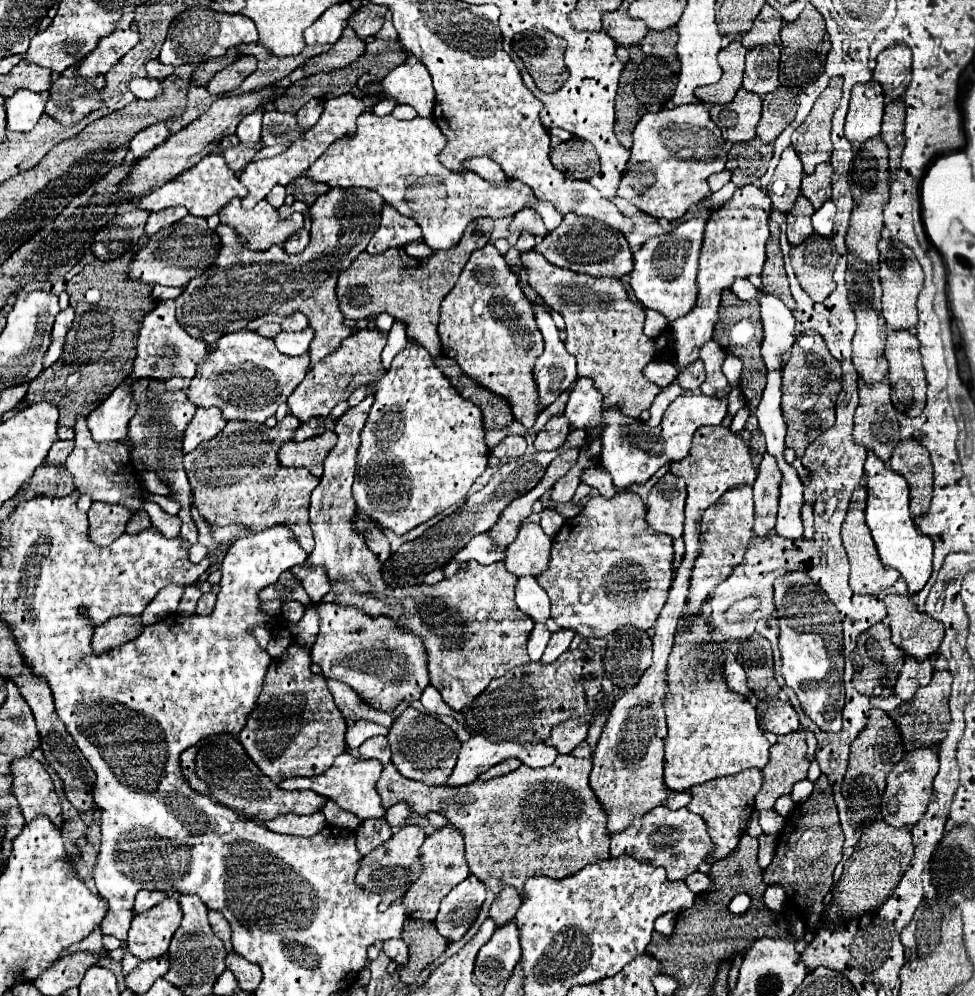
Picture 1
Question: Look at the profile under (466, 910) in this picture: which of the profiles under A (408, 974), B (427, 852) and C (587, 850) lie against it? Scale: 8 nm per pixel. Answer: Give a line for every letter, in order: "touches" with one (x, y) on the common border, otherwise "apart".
A: touches (439, 933)
B: touches (447, 894)
C: touches (478, 879)

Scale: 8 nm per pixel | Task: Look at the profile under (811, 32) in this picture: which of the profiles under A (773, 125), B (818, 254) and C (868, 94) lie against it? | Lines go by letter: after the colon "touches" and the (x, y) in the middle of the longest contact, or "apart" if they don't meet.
A: touches (788, 85)
B: apart
C: apart

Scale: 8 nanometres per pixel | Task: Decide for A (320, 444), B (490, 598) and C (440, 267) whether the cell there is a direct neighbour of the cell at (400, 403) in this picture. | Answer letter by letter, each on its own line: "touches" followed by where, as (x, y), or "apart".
A: apart
B: touches (357, 454)
C: touches (422, 346)

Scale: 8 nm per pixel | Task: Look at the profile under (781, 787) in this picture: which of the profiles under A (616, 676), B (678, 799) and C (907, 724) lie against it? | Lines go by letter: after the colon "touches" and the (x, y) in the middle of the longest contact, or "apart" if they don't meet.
A: apart
B: apart
C: apart

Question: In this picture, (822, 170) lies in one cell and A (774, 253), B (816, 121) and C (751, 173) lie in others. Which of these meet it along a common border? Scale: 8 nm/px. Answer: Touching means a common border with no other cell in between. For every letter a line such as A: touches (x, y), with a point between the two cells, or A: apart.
A: apart
B: touches (817, 165)
C: apart

